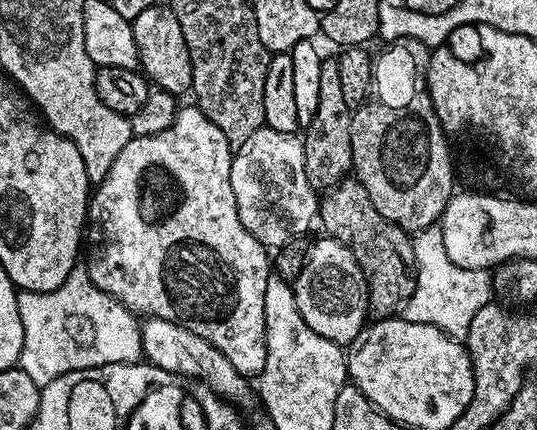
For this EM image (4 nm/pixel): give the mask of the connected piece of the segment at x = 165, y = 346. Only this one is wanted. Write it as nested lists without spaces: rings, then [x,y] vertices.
[[[148,317],[143,320],[140,328],[140,344],[144,350],[143,358],[154,367],[161,367],[171,371],[177,377],[189,375],[192,379],[201,379],[213,392],[213,396],[235,405],[237,408],[248,407],[254,403],[254,387],[246,376],[230,361],[226,361],[224,354],[210,341],[200,336],[198,331],[191,331],[182,323],[171,323],[165,319]]]

